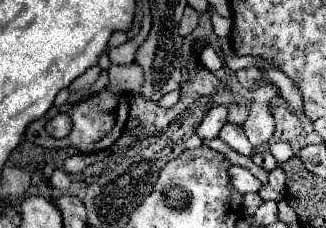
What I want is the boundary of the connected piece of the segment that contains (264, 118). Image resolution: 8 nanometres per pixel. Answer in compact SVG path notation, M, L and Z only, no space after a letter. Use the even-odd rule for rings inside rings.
M261 83L253 91L253 101L251 101L251 115L245 121L243 129L247 139L251 141L253 149L259 149L269 143L275 131L275 121L269 111L269 101L275 95L275 87L271 83Z

